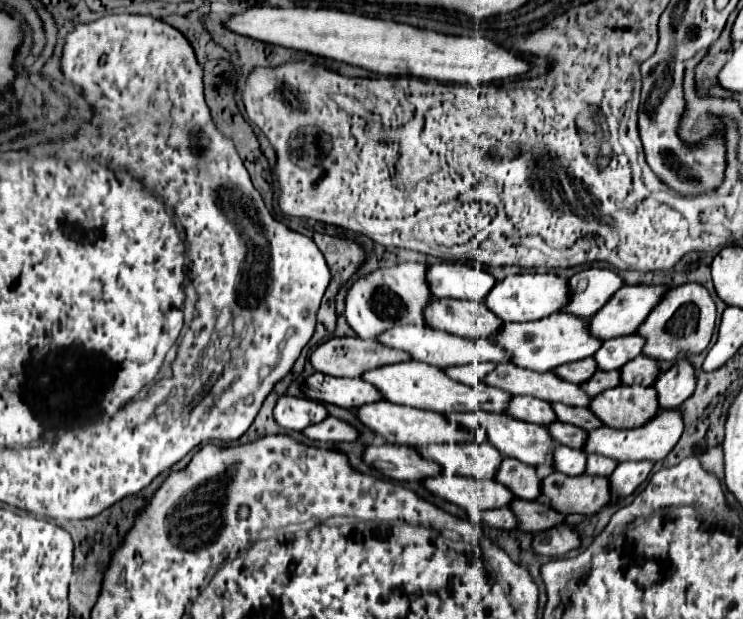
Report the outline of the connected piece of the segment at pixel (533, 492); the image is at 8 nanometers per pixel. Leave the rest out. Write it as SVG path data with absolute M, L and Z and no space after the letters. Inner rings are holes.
M511 457L503 459L495 479L499 483L503 483L519 499L537 499L539 497L539 483L541 481L535 473L535 467L525 465L517 459L511 459Z

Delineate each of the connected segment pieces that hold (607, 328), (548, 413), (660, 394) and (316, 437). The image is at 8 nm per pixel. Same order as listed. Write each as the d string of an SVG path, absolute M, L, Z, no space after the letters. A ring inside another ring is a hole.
M621 287L589 321L589 331L595 339L613 339L635 333L651 307L665 295L667 287Z
M521 395L511 397L505 413L519 419L519 421L537 423L543 427L555 421L555 413L551 411L551 405L547 401L535 399L535 397L521 397Z
M687 359L677 361L653 383L661 409L677 409L695 391L695 371Z
M327 417L321 423L315 423L307 429L303 429L303 435L311 441L321 441L321 443L351 443L357 439L355 427L351 427L345 421L339 421L335 417Z

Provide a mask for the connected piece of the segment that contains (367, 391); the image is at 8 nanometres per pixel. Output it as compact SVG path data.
M313 373L307 377L305 385L301 385L301 391L315 401L321 403L333 403L337 407L355 409L371 401L379 401L379 391L375 387L363 383L363 379L339 379L339 377L327 377L321 373Z

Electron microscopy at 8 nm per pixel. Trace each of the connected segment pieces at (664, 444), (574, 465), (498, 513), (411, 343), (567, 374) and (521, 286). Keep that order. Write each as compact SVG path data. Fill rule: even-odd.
M657 411L653 419L649 419L645 425L635 429L611 429L611 427L599 427L587 435L583 451L587 455L597 453L615 461L661 461L665 455L675 447L679 441L679 435L683 433L683 419L679 411Z
M555 445L551 451L551 467L565 475L581 475L587 455L581 449L571 449L565 445Z
M501 507L501 509L489 511L489 517L487 517L487 513L479 513L479 515L481 515L481 521L485 525L495 527L495 529L515 529L517 527L517 519L509 511L509 507Z
M397 325L381 335L377 335L377 341L401 349L411 355L415 361L423 361L435 367L451 367L451 365L467 365L467 363L479 363L479 361L493 361L493 363L507 363L509 355L499 349L491 339L463 339L457 335L447 335L445 331L431 331L429 327L417 327L417 325Z
M587 357L587 359L579 359L579 361L571 361L565 363L561 367L555 367L553 373L569 383L585 383L593 373L595 373L595 359Z
M525 273L525 275L509 275L501 283L497 283L487 299L485 305L489 311L493 311L501 321L537 321L543 317L549 317L557 313L563 303L569 299L567 295L567 281L555 277L555 275L539 275L539 273Z

